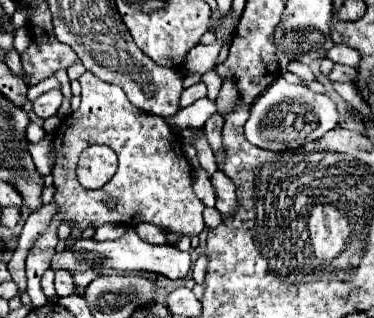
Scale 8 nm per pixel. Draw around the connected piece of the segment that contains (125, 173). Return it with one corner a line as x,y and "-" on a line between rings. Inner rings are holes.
89,70
79,78
81,84
81,106
79,110
71,112
63,124
57,128
55,132
55,150
57,150
57,162
53,168
53,178
55,178
55,202
59,204
59,212
53,218
53,222
49,224
47,232
43,232
33,250
43,250
43,248
55,248
57,244
57,226
61,220
69,220
71,226
77,224
81,230
85,230
87,226
95,226
99,228
101,224
107,222
117,222
117,224
125,224
129,228
135,228
141,222
149,222
159,226
161,230
179,234
179,236
199,236
205,228
203,224
203,208
205,204
197,198
197,194
193,192
193,168
191,164
187,164
185,156
183,156
183,148
181,146
171,146
177,140
177,132
159,116
143,112
139,108
135,108
125,92
121,92
119,86
115,84
107,84
103,80
99,80
95,74
91,74
-
91,144
105,144
109,148
115,150
115,154
119,156
119,168
115,172
115,176
109,180
109,184
105,184
99,190
87,190
79,184
77,176
75,176
75,168
77,168
77,158
83,152
83,148
91,146
-
107,198
115,198
117,206
109,208
105,204

